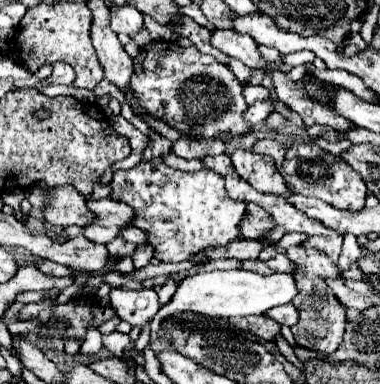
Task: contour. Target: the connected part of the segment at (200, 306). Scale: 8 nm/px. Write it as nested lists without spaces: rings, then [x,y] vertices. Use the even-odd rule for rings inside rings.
[[[249,270],[199,272],[195,276],[183,278],[173,298],[157,312],[151,322],[150,341],[156,342],[159,339],[163,319],[175,316],[175,314],[195,312],[195,314],[217,316],[217,318],[247,318],[253,314],[265,314],[269,308],[277,304],[291,302],[295,294],[297,294],[297,288],[295,288],[295,280],[291,274],[261,276]]]

